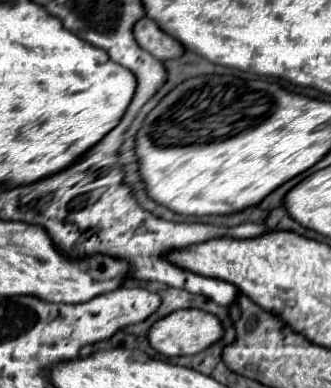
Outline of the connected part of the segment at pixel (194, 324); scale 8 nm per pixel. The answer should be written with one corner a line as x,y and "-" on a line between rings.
176,310
172,314
168,314
166,318
158,320
148,334
150,346
168,356
168,358
176,358
176,356
194,356
200,354
202,350
206,350
208,346
216,344
220,338
224,336
224,328
220,324
220,320
214,314
208,314
204,310

